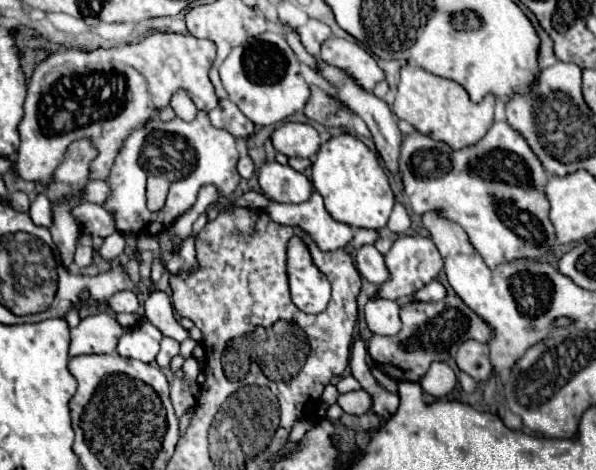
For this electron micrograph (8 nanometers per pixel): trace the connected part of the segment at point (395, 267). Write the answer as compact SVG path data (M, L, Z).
M399 236L391 250L387 252L387 268L391 272L391 280L379 286L379 298L401 298L401 296L413 296L417 290L421 290L425 284L435 280L443 268L443 260L439 256L437 246L431 242L431 238L425 236Z

